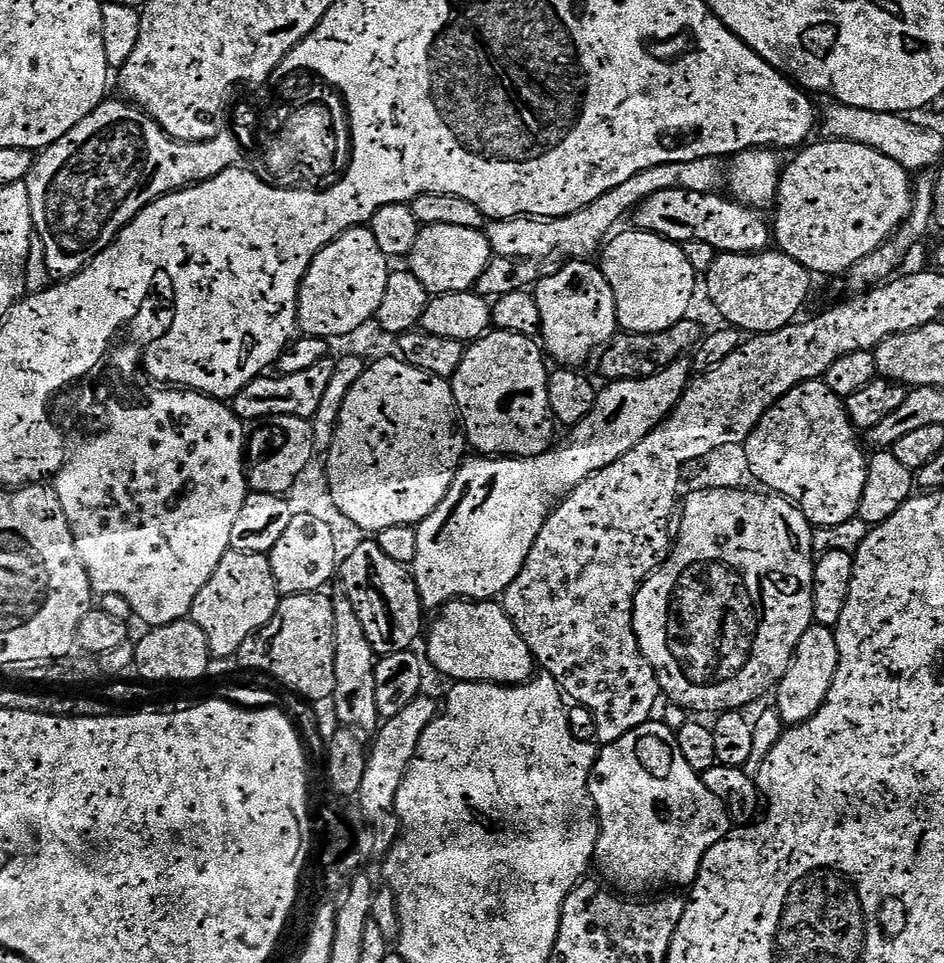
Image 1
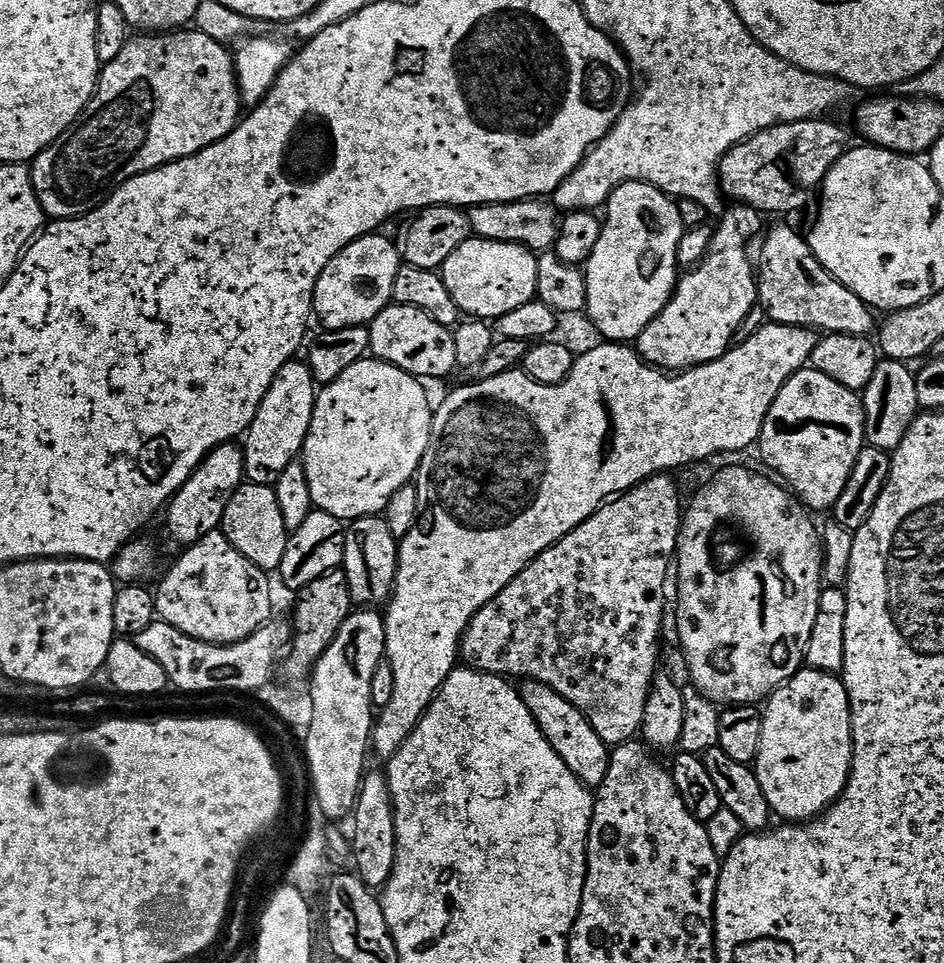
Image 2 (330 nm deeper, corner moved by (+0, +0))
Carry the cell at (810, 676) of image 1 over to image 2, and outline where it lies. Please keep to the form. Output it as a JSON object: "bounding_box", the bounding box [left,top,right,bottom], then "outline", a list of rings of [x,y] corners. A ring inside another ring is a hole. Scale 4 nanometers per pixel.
{"bounding_box":[754,667,852,822],"outline":[[[801,667],[768,697],[762,715],[762,742],[754,761],[754,771],[769,808],[784,822],[816,819],[842,795],[852,773],[852,711],[843,679],[830,672]]]}

